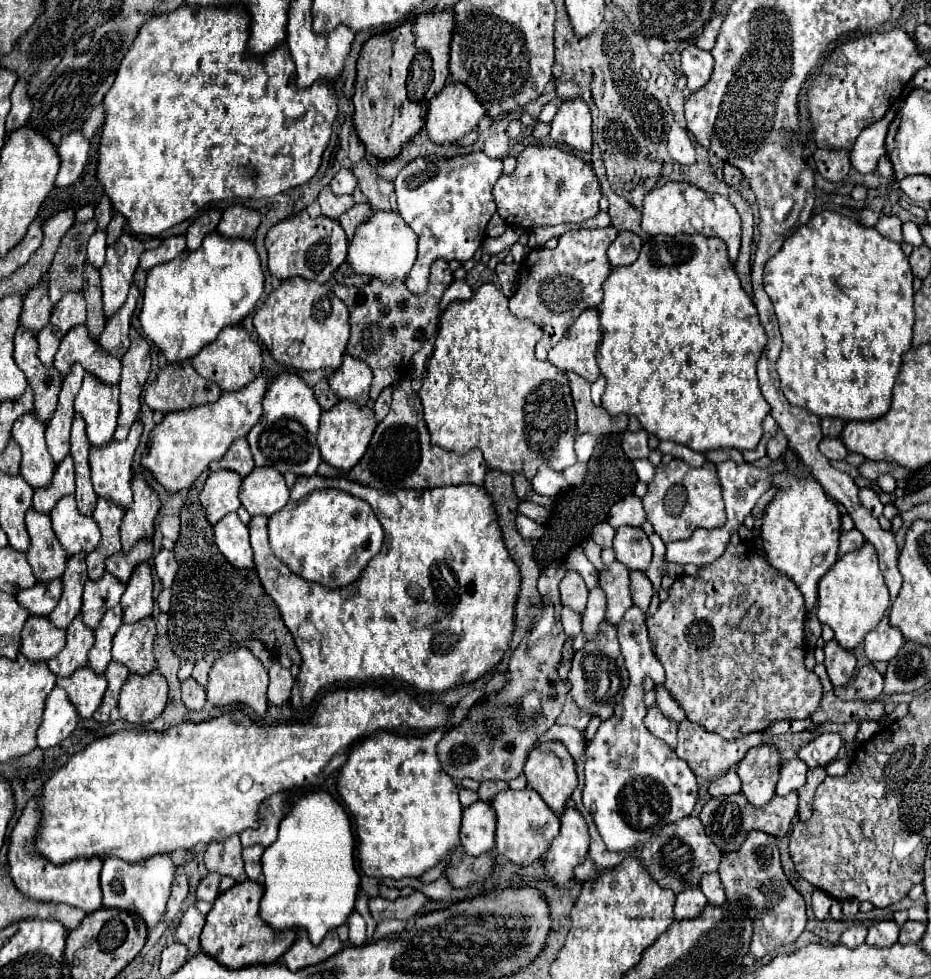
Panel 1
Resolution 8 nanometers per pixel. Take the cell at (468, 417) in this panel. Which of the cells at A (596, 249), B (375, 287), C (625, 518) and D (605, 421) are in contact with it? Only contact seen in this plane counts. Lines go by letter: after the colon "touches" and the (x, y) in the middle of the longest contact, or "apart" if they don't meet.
A: touches (534, 323)
B: touches (437, 324)
C: apart
D: touches (572, 402)

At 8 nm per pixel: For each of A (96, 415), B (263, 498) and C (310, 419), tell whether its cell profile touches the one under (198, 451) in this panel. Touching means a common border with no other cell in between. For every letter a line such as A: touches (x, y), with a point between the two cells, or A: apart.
A: apart
B: apart
C: touches (261, 408)

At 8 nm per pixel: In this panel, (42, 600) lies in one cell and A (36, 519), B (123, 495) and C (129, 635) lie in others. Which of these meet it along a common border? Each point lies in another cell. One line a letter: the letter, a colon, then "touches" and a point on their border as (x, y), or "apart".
A: touches (48, 581)
B: apart
C: apart

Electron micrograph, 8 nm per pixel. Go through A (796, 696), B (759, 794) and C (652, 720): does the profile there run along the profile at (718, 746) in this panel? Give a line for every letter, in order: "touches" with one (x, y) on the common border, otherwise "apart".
A: touches (719, 734)
B: touches (747, 751)
C: touches (677, 736)

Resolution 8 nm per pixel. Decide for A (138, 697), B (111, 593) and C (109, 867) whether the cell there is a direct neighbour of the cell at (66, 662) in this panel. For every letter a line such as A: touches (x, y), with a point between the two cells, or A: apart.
A: apart
B: touches (85, 623)
C: apart

